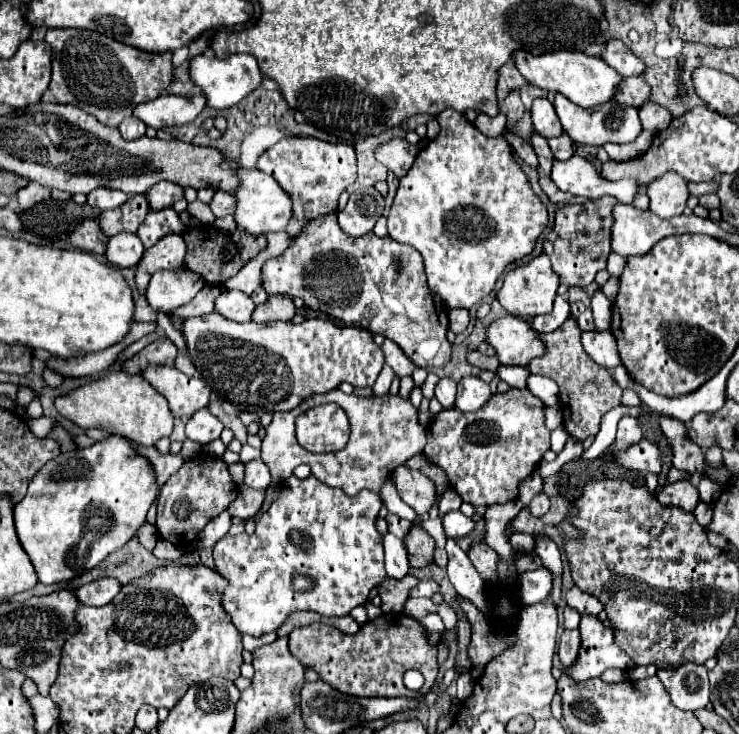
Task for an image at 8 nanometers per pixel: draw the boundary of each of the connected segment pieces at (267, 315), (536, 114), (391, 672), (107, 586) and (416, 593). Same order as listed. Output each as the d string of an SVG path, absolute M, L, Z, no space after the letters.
M270 295L262 305L252 313L252 321L270 323L270 321L290 321L296 315L294 301L286 295Z
M540 97L540 99L534 101L534 105L532 105L532 125L534 125L534 131L540 133L546 139L560 137L564 133L556 111L546 97Z
M384 613L360 627L356 635L346 635L326 623L310 623L290 633L292 655L308 669L314 669L322 681L346 695L358 697L418 697L420 691L410 691L402 677L408 669L418 669L424 675L422 693L428 693L438 675L438 647L428 643L426 629L414 617L402 613Z
M104 577L104 579L96 579L92 583L78 587L76 597L82 605L102 607L102 605L108 605L120 593L120 589L122 589L122 585L120 585L118 579Z
M428 579L428 581L422 581L418 587L414 587L410 591L410 597L432 597L438 591L440 591L440 585L436 581Z

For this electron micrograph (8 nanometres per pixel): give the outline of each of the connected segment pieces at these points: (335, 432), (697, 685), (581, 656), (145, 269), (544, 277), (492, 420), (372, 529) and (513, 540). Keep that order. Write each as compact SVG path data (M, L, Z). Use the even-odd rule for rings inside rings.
M330 403L298 415L296 439L311 452L339 451L348 443L350 425L346 413Z
M684 663L678 669L658 669L658 677L668 689L672 703L682 711L694 711L708 705L708 669L704 665Z
M582 615L578 629L582 635L582 649L578 653L578 661L570 669L564 669L568 677L584 681L600 677L602 671L610 667L626 671L634 667L634 661L614 641L614 627L606 627L598 617Z
M172 233L172 235L162 237L154 247L144 251L142 261L138 263L138 271L136 271L138 289L142 293L146 293L148 281L158 269L178 269L178 267L182 267L184 255L186 255L186 243L184 243L182 235Z
M542 253L540 257L536 257L534 261L530 261L524 267L516 267L514 271L510 271L498 291L498 301L500 305L518 317L536 317L536 315L544 315L552 311L554 305L554 297L556 297L556 289L560 285L560 277L554 273L550 259Z
M508 389L488 399L484 407L472 413L462 413L456 407L442 409L428 427L428 443L424 455L434 465L442 467L450 479L450 487L462 497L462 501L480 507L506 503L518 497L518 485L538 469L542 455L550 449L550 431L544 425L544 403L528 389Z
M288 477L280 485L278 499L258 517L252 535L224 537L214 545L216 571L228 581L222 607L240 633L262 637L276 631L290 613L314 611L324 617L344 617L368 601L368 593L386 577L382 535L376 531L376 517L382 509L378 493L364 489L354 497L342 489L328 487L316 477Z
M512 533L510 535L510 545L516 553L522 553L522 551L530 551L534 547L534 537L528 535L528 533Z

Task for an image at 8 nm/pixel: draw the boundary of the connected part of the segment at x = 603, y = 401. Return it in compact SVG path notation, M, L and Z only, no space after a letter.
M574 317L566 319L562 327L558 327L552 333L544 333L542 341L546 345L546 355L530 361L530 371L534 375L544 375L550 377L558 383L560 387L560 409L564 413L564 427L566 431L578 439L584 441L590 435L596 435L600 431L600 421L602 417L612 409L620 405L622 399L622 389L610 381L610 371L602 369L598 363L590 361L590 355L584 353L582 343L580 343L580 329Z

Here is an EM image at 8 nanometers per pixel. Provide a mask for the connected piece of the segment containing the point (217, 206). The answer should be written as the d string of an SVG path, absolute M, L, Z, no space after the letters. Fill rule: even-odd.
M216 191L214 199L210 203L210 209L214 211L214 215L218 217L226 217L234 213L234 195L232 193L224 193L224 191Z

